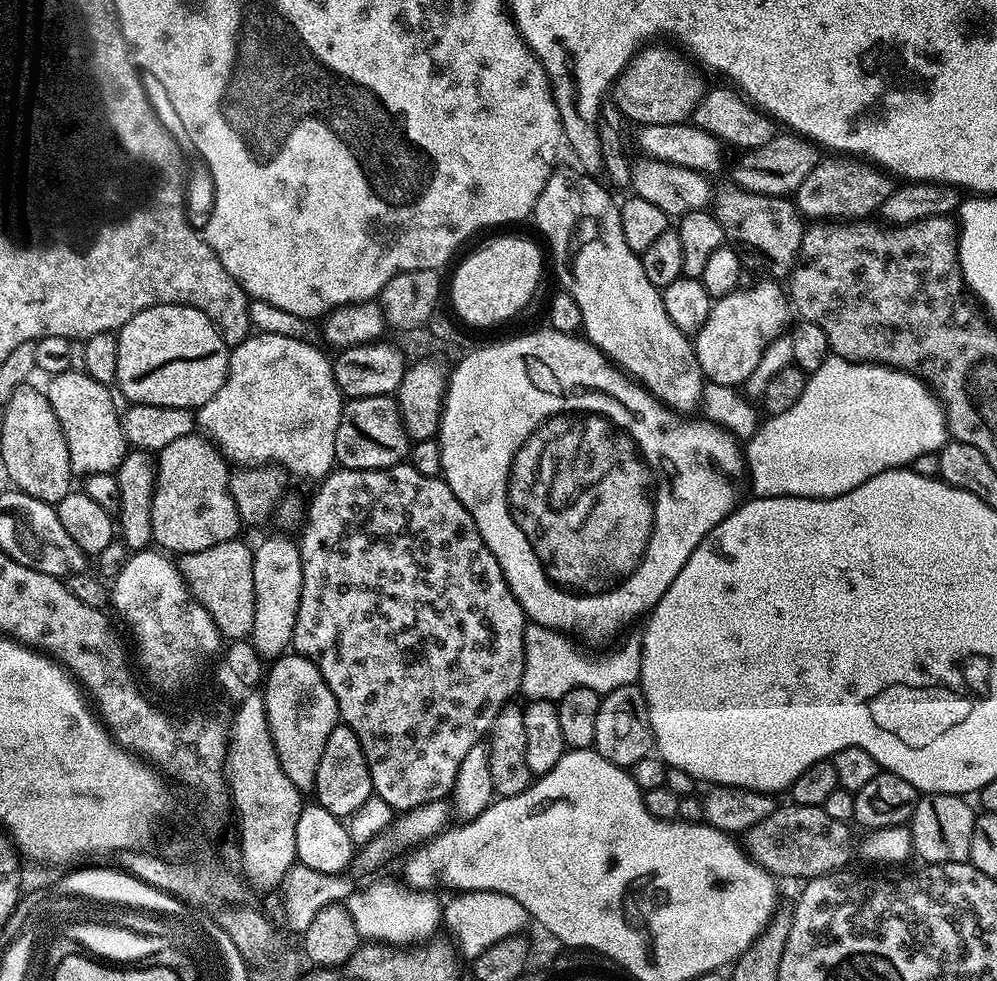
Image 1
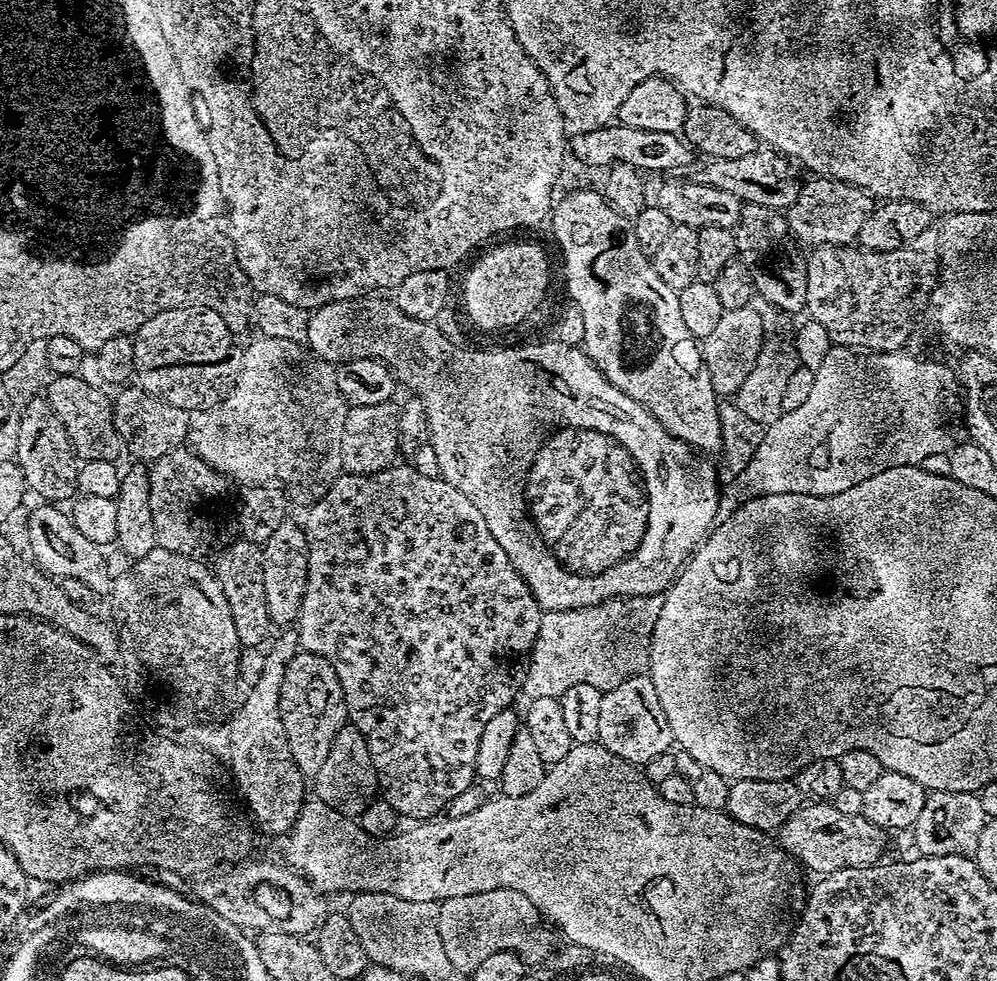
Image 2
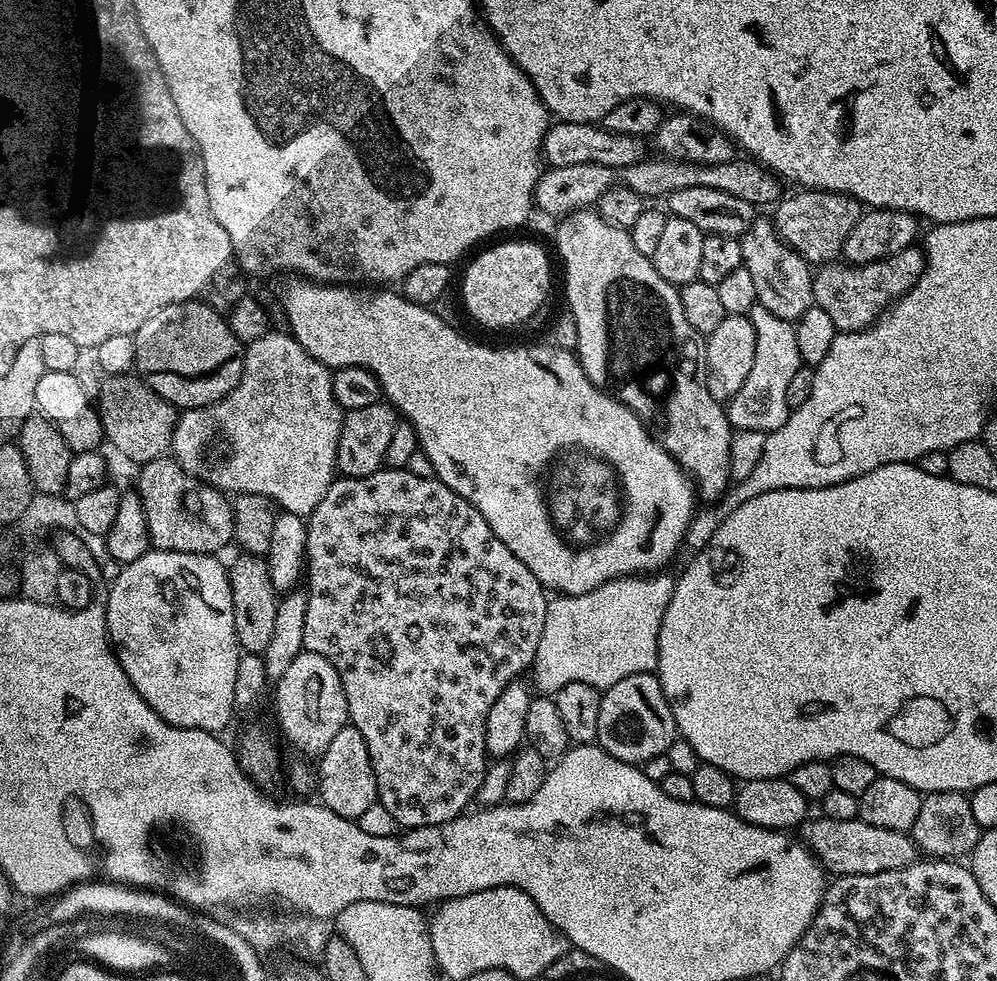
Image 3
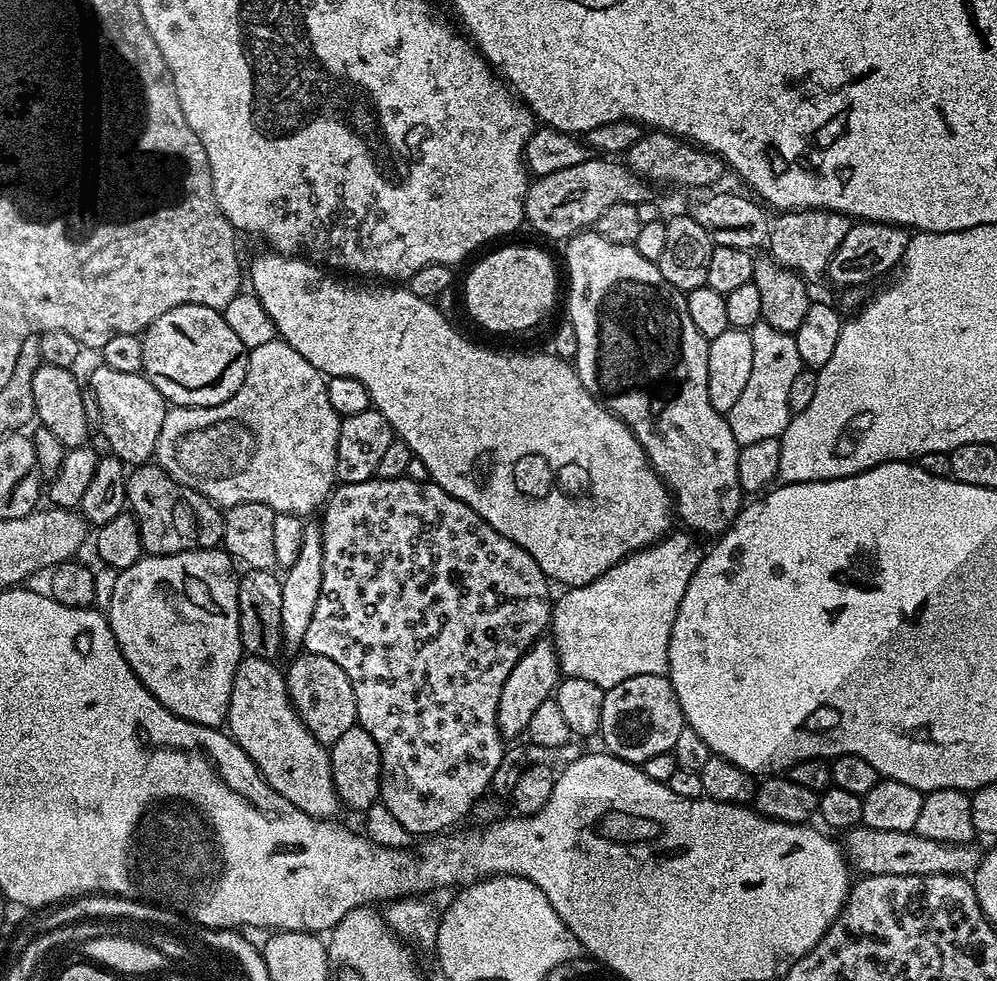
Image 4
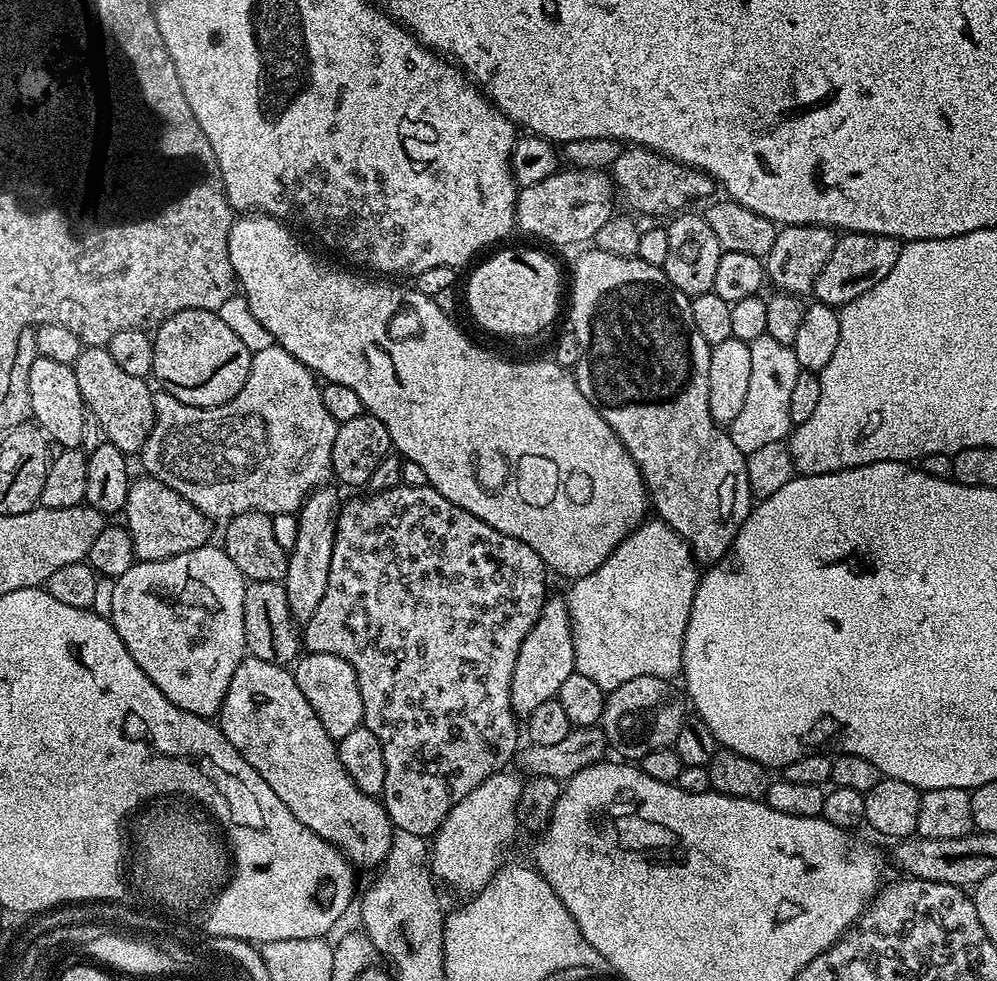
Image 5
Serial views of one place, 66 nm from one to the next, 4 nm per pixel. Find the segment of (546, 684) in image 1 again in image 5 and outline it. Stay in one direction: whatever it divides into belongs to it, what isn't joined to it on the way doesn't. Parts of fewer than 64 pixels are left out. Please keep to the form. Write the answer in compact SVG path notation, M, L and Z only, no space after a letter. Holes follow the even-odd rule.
M658 518L646 520L613 550L598 570L571 581L572 589L566 593L566 599L572 623L576 671L602 686L605 694L622 686L622 682L630 682L630 678L675 679L683 671L682 646L699 577L699 565L686 540L664 521Z

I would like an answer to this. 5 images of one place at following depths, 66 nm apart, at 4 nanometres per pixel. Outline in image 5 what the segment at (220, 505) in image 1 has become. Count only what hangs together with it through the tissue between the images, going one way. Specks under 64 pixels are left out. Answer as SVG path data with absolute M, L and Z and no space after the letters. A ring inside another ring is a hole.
M144 474L141 477L141 480L138 478L132 480L122 513L122 519L125 520L123 523L134 542L134 554L137 561L165 560L174 558L178 554L186 554L190 550L205 547L211 541L208 539L212 536L213 521L204 516L202 510L198 510L189 500L182 498L182 494L178 494L178 490L170 490L170 486L158 482L153 476Z

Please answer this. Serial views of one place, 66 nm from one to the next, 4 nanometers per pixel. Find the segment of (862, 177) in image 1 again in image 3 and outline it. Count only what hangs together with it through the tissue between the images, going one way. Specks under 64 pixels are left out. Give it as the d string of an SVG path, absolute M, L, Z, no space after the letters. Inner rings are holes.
M796 190L793 196L785 195L783 199L775 205L774 223L776 232L782 237L784 243L808 261L812 266L823 266L835 261L841 255L846 238L850 230L860 221L862 215L862 205L853 196L844 196L840 192L817 192L815 190Z

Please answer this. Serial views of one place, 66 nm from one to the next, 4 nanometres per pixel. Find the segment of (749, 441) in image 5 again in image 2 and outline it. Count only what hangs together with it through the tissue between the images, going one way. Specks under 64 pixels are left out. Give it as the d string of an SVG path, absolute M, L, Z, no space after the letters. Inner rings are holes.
M755 292L748 299L748 308L758 314L765 337L758 352L758 358L755 359L753 370L750 370L746 381L742 382L742 386L734 393L734 403L747 417L767 426L773 424L781 416L782 395L786 390L787 379L798 367L796 351L790 348L794 322L789 313L784 313L774 307L766 298Z

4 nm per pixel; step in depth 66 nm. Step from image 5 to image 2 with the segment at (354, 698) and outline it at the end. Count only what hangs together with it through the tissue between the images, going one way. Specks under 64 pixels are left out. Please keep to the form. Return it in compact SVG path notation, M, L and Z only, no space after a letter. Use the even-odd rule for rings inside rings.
M297 651L296 657L286 666L280 691L282 726L286 730L286 742L290 742L290 754L305 778L315 778L326 762L326 754L338 735L349 723L346 702L338 674L322 658L313 652Z

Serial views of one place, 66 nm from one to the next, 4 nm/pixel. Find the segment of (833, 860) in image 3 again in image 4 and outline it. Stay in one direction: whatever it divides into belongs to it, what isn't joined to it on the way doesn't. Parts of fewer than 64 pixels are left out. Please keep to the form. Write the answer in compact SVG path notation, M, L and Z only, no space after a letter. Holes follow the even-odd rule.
M857 826L847 829L843 833L842 847L844 855L851 867L860 871L864 876L877 876L878 874L906 874L907 876L925 876L926 874L950 874L951 876L971 877L980 865L981 849L976 849L975 843L947 844L946 842L934 842L930 838L922 838L915 832L903 832L902 830L874 830Z

